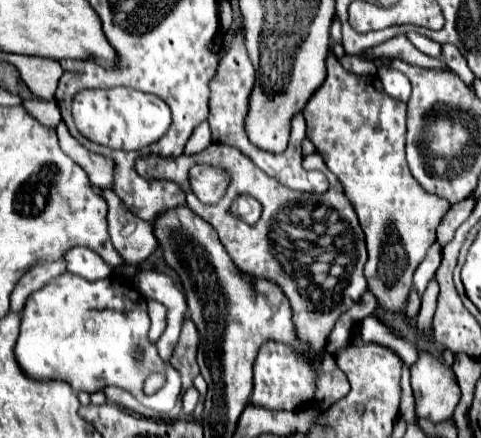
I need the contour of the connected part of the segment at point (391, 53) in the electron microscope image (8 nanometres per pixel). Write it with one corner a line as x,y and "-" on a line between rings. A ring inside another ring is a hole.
400,35
400,37
394,37
382,45
378,45
368,51
364,52
362,57
370,59
404,59
408,63
414,63
414,65
422,65
422,67
434,67
434,69
440,69
440,67
446,67
444,59
438,57
438,59
432,59
424,53
420,53
410,41
406,35

